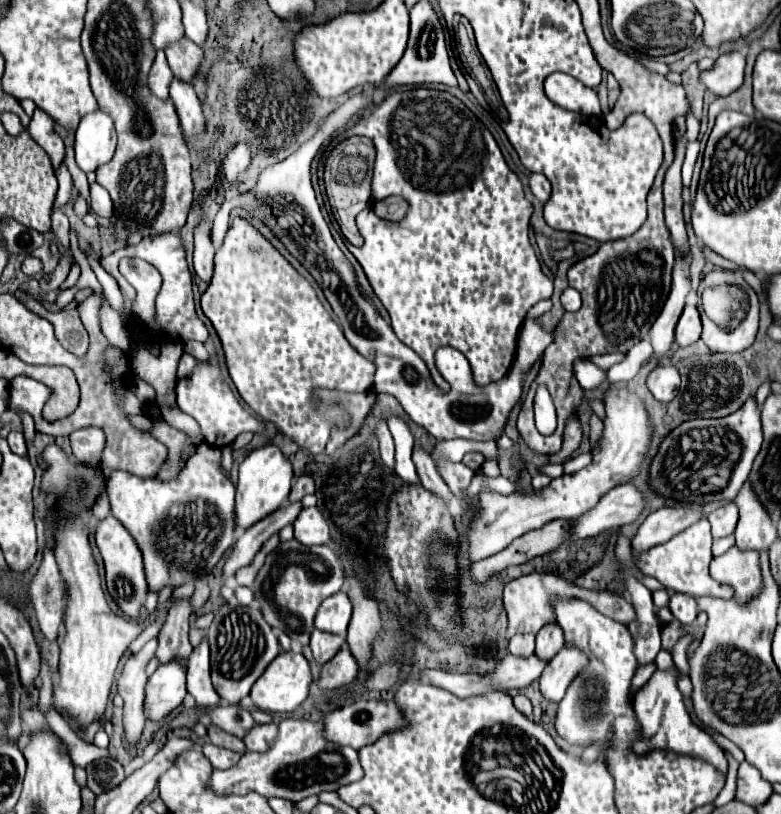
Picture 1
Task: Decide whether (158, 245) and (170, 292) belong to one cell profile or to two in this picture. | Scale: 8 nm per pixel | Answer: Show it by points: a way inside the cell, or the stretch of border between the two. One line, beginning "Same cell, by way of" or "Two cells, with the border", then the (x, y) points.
Same cell, by way of (166, 269)

